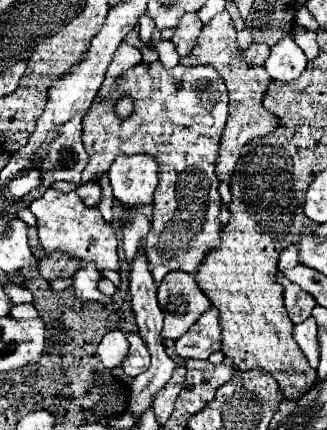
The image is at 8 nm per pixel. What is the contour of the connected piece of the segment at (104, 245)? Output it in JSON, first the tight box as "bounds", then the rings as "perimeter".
{"bounds":[29,189,119,271],"perimeter":[[[47,189],[45,195],[29,205],[31,213],[37,219],[37,231],[41,249],[45,253],[61,251],[73,257],[79,257],[79,267],[83,269],[89,263],[95,263],[97,271],[119,271],[119,257],[117,257],[117,237],[113,223],[107,223],[97,207],[87,207],[75,191],[59,193],[55,189]]]}

